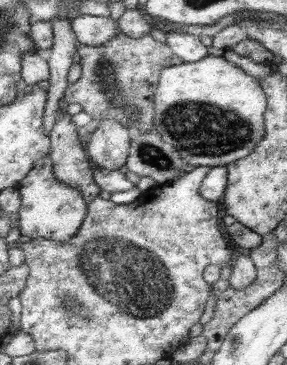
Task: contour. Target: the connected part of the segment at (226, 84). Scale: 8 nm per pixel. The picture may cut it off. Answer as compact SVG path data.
M206 56L201 62L188 62L170 66L161 71L161 80L154 93L157 130L164 142L176 146L186 163L194 167L220 167L248 157L256 145L266 137L265 114L269 109L269 99L260 79L246 74L236 64L222 56Z

